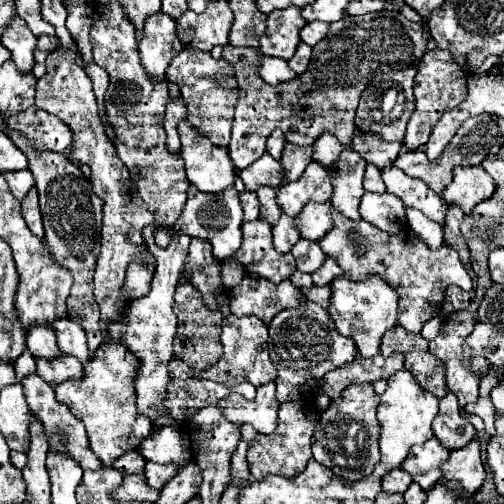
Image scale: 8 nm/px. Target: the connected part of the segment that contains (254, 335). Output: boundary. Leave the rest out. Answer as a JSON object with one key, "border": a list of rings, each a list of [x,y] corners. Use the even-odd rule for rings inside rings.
{"border":[[[229,315],[223,319],[223,333],[221,333],[221,343],[223,343],[223,357],[211,365],[209,369],[199,371],[195,377],[197,379],[213,379],[213,381],[221,381],[227,385],[235,385],[235,383],[243,383],[249,381],[255,387],[267,383],[267,381],[275,381],[277,377],[277,369],[273,367],[269,353],[267,353],[267,325],[255,317],[235,317]]]}

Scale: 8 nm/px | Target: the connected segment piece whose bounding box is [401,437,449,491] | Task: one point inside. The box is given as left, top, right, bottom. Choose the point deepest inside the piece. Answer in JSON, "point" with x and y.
{"point":[424,463]}

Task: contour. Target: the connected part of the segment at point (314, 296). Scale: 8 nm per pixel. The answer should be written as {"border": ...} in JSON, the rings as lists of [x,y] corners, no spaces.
{"border":[[[321,285],[321,287],[311,287],[311,289],[301,289],[303,295],[309,299],[309,301],[315,301],[317,305],[321,307],[327,307],[329,305],[329,295],[331,295],[331,285]]]}

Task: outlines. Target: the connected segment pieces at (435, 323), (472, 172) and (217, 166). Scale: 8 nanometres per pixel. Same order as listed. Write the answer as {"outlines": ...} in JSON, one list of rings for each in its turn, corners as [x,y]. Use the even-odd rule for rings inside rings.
{"outlines":[[[[435,317],[435,319],[429,319],[425,325],[423,325],[423,329],[421,329],[421,335],[425,337],[425,339],[433,339],[437,333],[439,333],[439,329],[441,329],[441,319],[439,317]]],[[[481,165],[473,167],[455,167],[453,169],[453,181],[445,187],[443,199],[449,205],[459,205],[467,215],[471,209],[489,199],[495,193],[495,181],[489,173],[483,171]]],[[[187,121],[179,123],[179,137],[181,137],[181,157],[185,161],[187,179],[199,191],[203,191],[203,193],[221,193],[227,187],[233,187],[235,171],[233,171],[233,163],[231,163],[227,147],[213,145],[211,141],[207,141],[207,137],[203,137],[201,133],[195,133],[195,129],[191,129],[191,125],[187,125]]]]}

